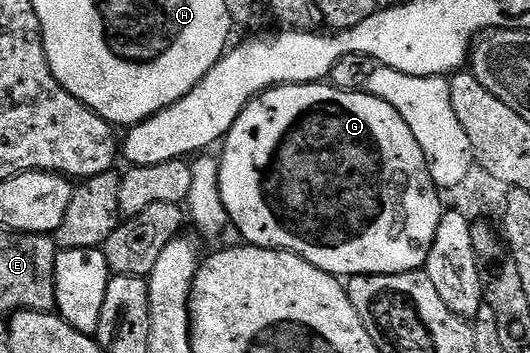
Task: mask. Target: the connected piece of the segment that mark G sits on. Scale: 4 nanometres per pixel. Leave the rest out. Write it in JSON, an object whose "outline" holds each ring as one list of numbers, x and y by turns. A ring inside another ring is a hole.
{"outline":[[328,82,291,83,270,87,262,91,256,99,249,102,241,116,233,123,233,128,223,140,219,160,219,189,222,191,222,204,229,214,229,222,242,235,246,244,254,247,272,247,282,251,290,251,315,265,320,271,338,277,354,275,398,275,408,271,422,270,431,253,431,245,435,241,437,231,441,227,443,206,442,192,437,187,428,171,428,163,423,155,415,135,411,133,407,122,388,104,377,96,365,91,341,91]]}

